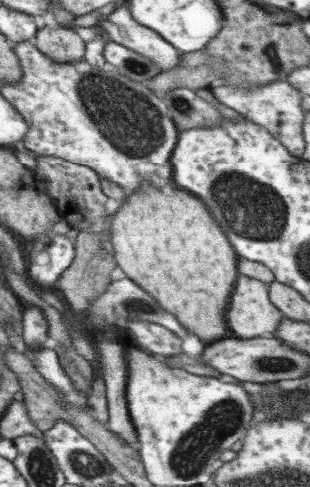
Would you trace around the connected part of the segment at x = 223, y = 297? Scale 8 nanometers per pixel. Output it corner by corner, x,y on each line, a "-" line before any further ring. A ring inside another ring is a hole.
143,181
135,193
127,193
121,206
108,219
110,244
114,252
114,260
125,276
155,298
159,308
173,314
175,320
191,334
195,334
201,342
215,342
221,338
229,338
225,322
227,300
236,282
235,252
226,240
225,234
215,226
215,220
209,216
208,208
196,195
179,189
174,183
153,186
153,182

